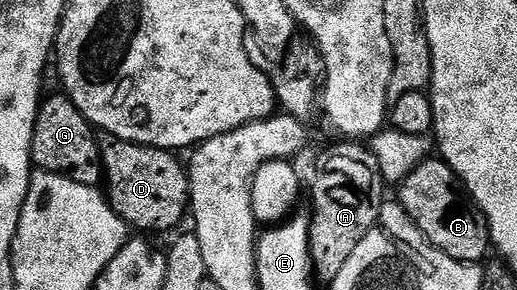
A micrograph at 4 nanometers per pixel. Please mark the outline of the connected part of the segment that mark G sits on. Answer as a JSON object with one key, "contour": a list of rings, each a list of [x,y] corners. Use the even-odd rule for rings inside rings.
{"contour":[[[58,92],[52,98],[44,97],[39,103],[37,120],[33,128],[33,144],[31,145],[31,160],[38,169],[65,176],[77,184],[98,187],[104,181],[103,177],[103,157],[99,151],[101,142],[97,135],[96,127],[91,125],[91,121],[71,103],[66,93]]]}

